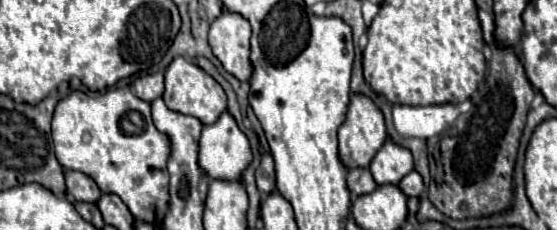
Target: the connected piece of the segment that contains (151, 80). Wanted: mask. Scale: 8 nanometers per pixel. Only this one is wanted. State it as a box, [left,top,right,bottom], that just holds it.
[134,72,164,102]

